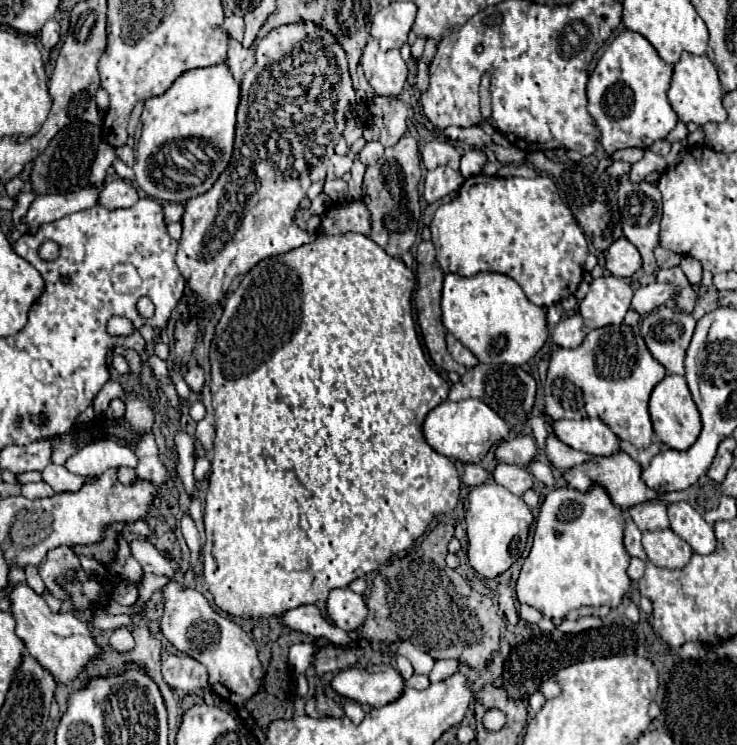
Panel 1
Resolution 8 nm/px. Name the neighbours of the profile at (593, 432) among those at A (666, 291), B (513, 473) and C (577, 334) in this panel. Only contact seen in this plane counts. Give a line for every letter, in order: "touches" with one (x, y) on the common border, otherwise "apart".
A: apart
B: apart
C: apart

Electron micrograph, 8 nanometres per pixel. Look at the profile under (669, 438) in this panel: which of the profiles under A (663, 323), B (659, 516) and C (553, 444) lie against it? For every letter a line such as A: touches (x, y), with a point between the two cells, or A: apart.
A: touches (676, 374)
B: apart
C: apart

